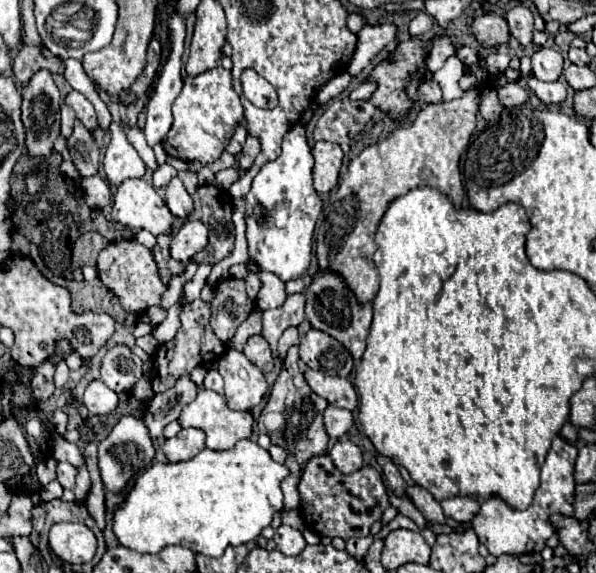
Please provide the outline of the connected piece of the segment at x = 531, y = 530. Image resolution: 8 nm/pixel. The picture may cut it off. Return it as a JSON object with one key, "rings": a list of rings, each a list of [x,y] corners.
{"rings":[[[557,436],[553,440],[553,446],[551,446],[551,450],[547,454],[547,460],[541,466],[541,484],[539,484],[539,488],[535,492],[533,504],[525,512],[513,512],[497,496],[487,498],[481,504],[481,510],[471,520],[471,528],[475,530],[479,542],[487,546],[489,554],[493,554],[493,556],[501,556],[501,554],[521,556],[521,554],[527,554],[527,552],[541,552],[543,550],[545,542],[555,534],[555,526],[549,524],[549,520],[547,520],[549,514],[553,514],[553,512],[567,514],[567,516],[571,514],[571,502],[569,502],[571,490],[569,490],[569,484],[571,484],[573,462],[575,462],[577,454],[579,454],[579,450],[573,444],[569,444],[567,440],[563,440],[561,436]]]}

